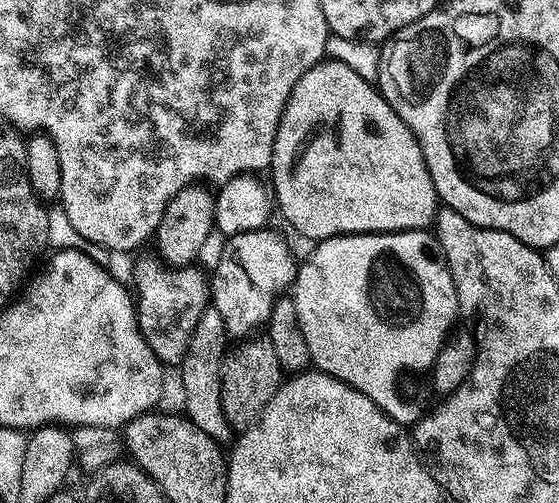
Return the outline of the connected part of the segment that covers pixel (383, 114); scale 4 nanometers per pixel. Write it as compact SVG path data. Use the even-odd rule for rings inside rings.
M326 57L308 71L297 82L295 89L289 95L285 105L285 111L281 115L280 125L277 127L276 141L273 143L273 159L268 168L269 175L272 175L270 187L274 196L275 204L280 207L283 217L292 225L293 232L300 233L314 242L321 242L324 239L331 239L337 235L373 235L388 231L421 231L429 228L438 217L440 200L436 193L436 185L432 185L432 177L428 173L428 165L424 161L424 153L408 125L388 105L381 91L375 84L364 81L356 69L348 69L340 61Z

